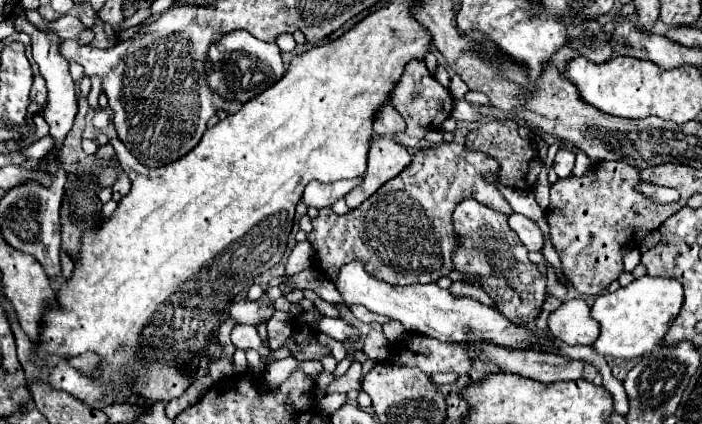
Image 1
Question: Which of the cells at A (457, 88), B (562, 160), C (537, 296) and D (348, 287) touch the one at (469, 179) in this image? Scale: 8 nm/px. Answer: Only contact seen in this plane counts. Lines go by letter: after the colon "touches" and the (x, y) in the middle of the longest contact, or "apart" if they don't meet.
A: apart
B: apart
C: touches (451, 221)
D: touches (382, 278)

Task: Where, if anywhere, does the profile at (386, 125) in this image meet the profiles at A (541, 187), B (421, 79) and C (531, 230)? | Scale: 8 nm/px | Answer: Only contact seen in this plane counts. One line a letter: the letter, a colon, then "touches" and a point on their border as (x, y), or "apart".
A: apart
B: touches (398, 114)
C: apart

